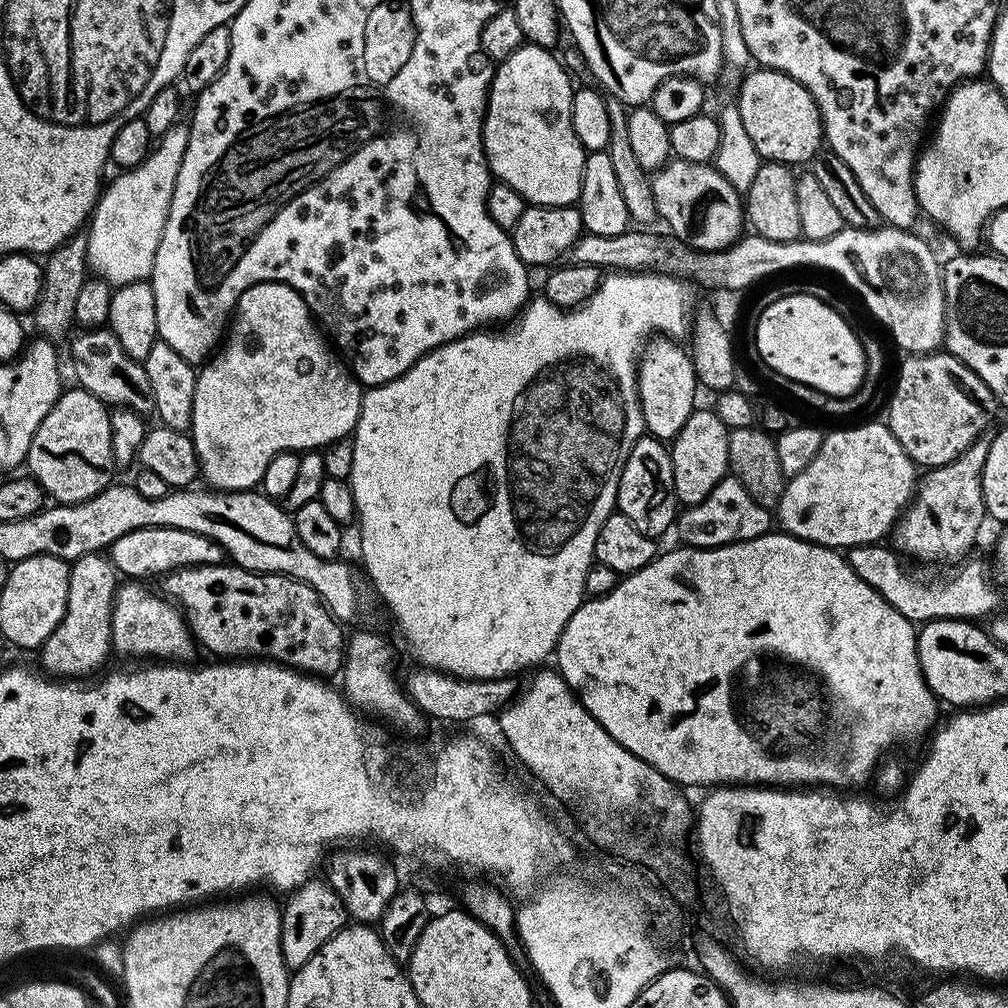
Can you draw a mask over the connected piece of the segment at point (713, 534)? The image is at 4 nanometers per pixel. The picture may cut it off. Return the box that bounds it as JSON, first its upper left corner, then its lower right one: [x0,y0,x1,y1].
[674,474,773,548]

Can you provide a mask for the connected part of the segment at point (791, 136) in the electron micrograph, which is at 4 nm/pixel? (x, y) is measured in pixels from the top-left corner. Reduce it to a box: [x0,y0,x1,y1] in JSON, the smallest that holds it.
[735,66,825,166]

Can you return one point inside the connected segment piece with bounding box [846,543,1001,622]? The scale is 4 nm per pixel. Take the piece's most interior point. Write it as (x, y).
(966, 593)

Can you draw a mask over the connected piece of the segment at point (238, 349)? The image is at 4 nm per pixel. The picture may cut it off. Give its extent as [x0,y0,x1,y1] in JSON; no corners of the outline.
[190,284,364,493]

